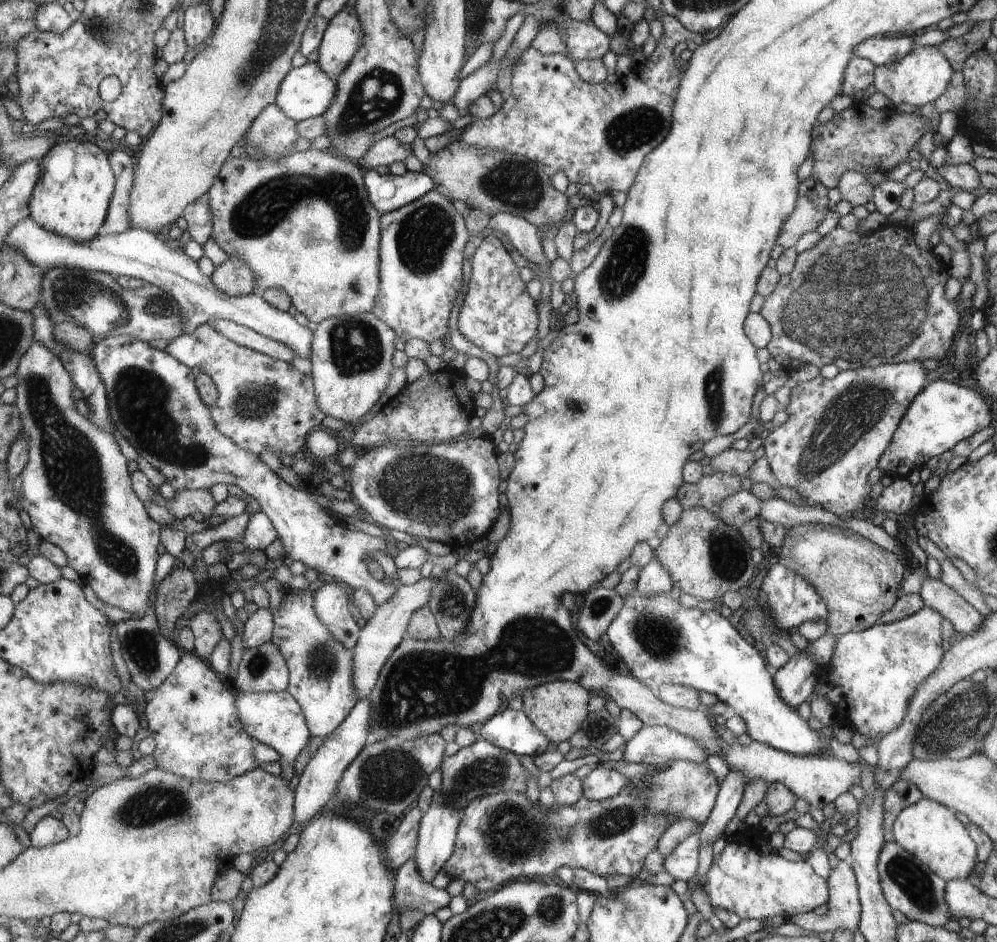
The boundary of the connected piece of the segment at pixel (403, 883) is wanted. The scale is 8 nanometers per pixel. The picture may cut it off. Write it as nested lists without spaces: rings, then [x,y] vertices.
[[[414,856],[406,864],[402,864],[396,871],[397,891],[396,897],[398,914],[402,910],[420,910],[425,915],[434,915],[436,910],[448,907],[450,894],[446,889],[437,889],[428,884],[414,862]]]

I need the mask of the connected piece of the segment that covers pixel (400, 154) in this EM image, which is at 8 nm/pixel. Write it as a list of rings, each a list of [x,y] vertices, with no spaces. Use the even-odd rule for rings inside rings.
[[[394,136],[385,137],[368,148],[362,166],[376,170],[380,166],[390,166],[394,162],[404,163],[413,152],[411,144],[402,143]]]

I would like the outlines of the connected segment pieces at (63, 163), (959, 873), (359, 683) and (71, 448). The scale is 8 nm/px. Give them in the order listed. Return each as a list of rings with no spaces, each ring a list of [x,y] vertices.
[[[66,137],[40,159],[40,178],[28,205],[30,216],[40,228],[46,228],[48,232],[74,242],[90,242],[101,233],[115,190],[116,173],[109,163],[109,155],[88,138],[79,140]]]
[[[923,796],[902,810],[893,824],[893,835],[906,852],[924,862],[942,880],[970,880],[978,862],[977,846],[954,809]]]
[[[434,576],[422,577],[416,584],[399,585],[394,596],[382,606],[377,606],[372,618],[362,623],[356,646],[354,646],[354,690],[358,700],[368,699],[381,676],[382,668],[388,662],[390,655],[405,639],[413,612],[426,606],[430,600],[430,592],[434,586]]]
[[[34,341],[30,350],[18,360],[18,388],[16,405],[28,436],[28,464],[21,472],[22,502],[31,518],[31,526],[42,536],[64,550],[68,565],[74,568],[84,584],[89,585],[99,600],[140,616],[155,604],[156,592],[152,588],[160,544],[160,524],[156,524],[142,504],[142,499],[130,486],[128,460],[118,448],[116,438],[94,424],[74,408],[72,390],[75,388],[64,362],[47,346]]]

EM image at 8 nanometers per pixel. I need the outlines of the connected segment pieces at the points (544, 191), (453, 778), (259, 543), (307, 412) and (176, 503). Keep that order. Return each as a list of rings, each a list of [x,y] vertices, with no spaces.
[[[452,142],[436,156],[432,154],[428,166],[422,171],[434,180],[434,189],[442,196],[462,200],[471,209],[491,217],[498,213],[514,214],[539,228],[543,225],[556,226],[568,212],[568,198],[550,184],[548,174],[536,161],[522,155]]]
[[[477,738],[476,741],[458,750],[451,757],[445,757],[445,762],[440,767],[442,782],[438,794],[442,802],[449,804],[452,810],[462,814],[464,808],[480,796],[496,794],[496,792],[526,792],[526,776],[528,772],[520,764],[520,755],[501,749],[490,741]]]
[[[259,511],[250,514],[250,520],[242,536],[242,540],[234,542],[229,540],[228,548],[224,548],[224,558],[221,562],[225,562],[227,558],[231,558],[232,554],[246,552],[246,550],[262,550],[265,551],[277,538],[277,532],[272,524],[270,517],[264,512]]]
[[[209,323],[198,326],[192,334],[180,335],[164,351],[190,368],[198,366],[212,378],[218,398],[208,407],[217,429],[254,456],[272,450],[278,456],[294,457],[294,452],[304,446],[306,436],[324,420],[325,412],[318,408],[311,374],[301,372],[286,361],[244,348],[218,334]]]
[[[186,489],[174,494],[174,498],[168,501],[168,509],[178,520],[184,520],[186,516],[192,516],[200,512],[205,517],[212,515],[212,510],[217,506],[212,494],[207,489]]]

